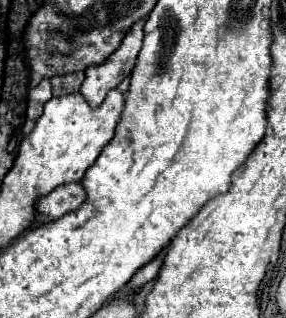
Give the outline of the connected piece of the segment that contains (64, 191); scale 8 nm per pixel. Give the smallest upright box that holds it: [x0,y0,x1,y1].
[37,183,87,219]

